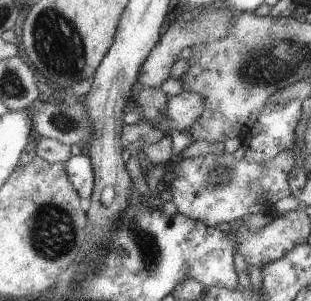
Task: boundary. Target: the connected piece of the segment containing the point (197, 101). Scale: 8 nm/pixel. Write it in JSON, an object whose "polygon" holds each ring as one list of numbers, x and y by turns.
{"polygon":[[183,90,180,95,169,97,163,118,154,126,166,133,170,130,187,132,204,114,205,96]]}

